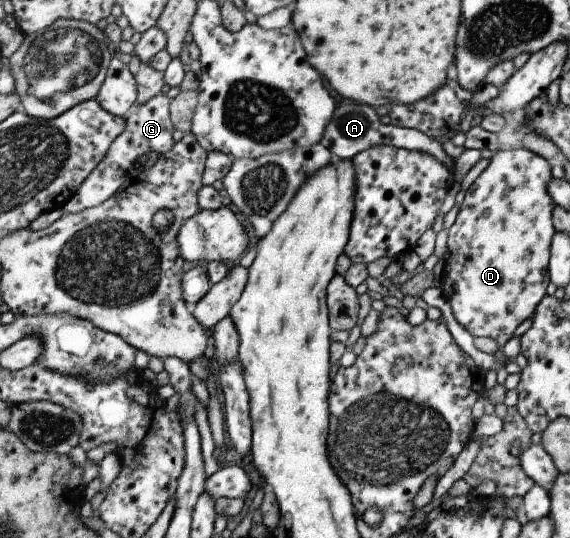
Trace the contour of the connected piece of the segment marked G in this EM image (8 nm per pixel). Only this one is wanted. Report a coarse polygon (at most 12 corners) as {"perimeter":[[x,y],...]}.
{"perimeter":[[159,94],[127,118],[107,157],[63,207],[105,203],[142,155],[176,144],[172,100]]}

